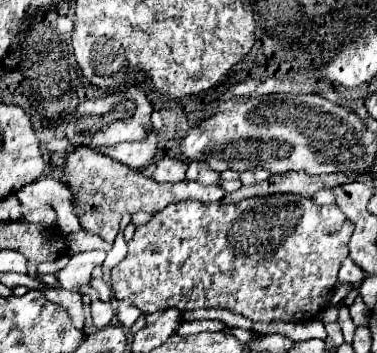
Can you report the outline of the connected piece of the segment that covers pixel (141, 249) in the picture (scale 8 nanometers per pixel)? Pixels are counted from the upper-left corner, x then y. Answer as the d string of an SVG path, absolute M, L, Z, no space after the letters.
M271 194L261 198L247 198L237 204L201 204L201 202L181 202L181 204L169 204L161 212L153 216L151 222L137 226L133 238L127 242L127 256L111 270L111 288L117 300L133 302L143 312L159 312L169 306L185 306L185 310L197 310L197 308L227 308L235 314L243 315L253 322L271 322L271 320L283 320L283 322L309 322L319 312L323 312L327 306L321 306L321 294L337 282L337 272L341 266L341 260L349 256L347 242L353 234L353 222L341 214L337 204L325 204L317 206L313 200L297 196L297 194Z

